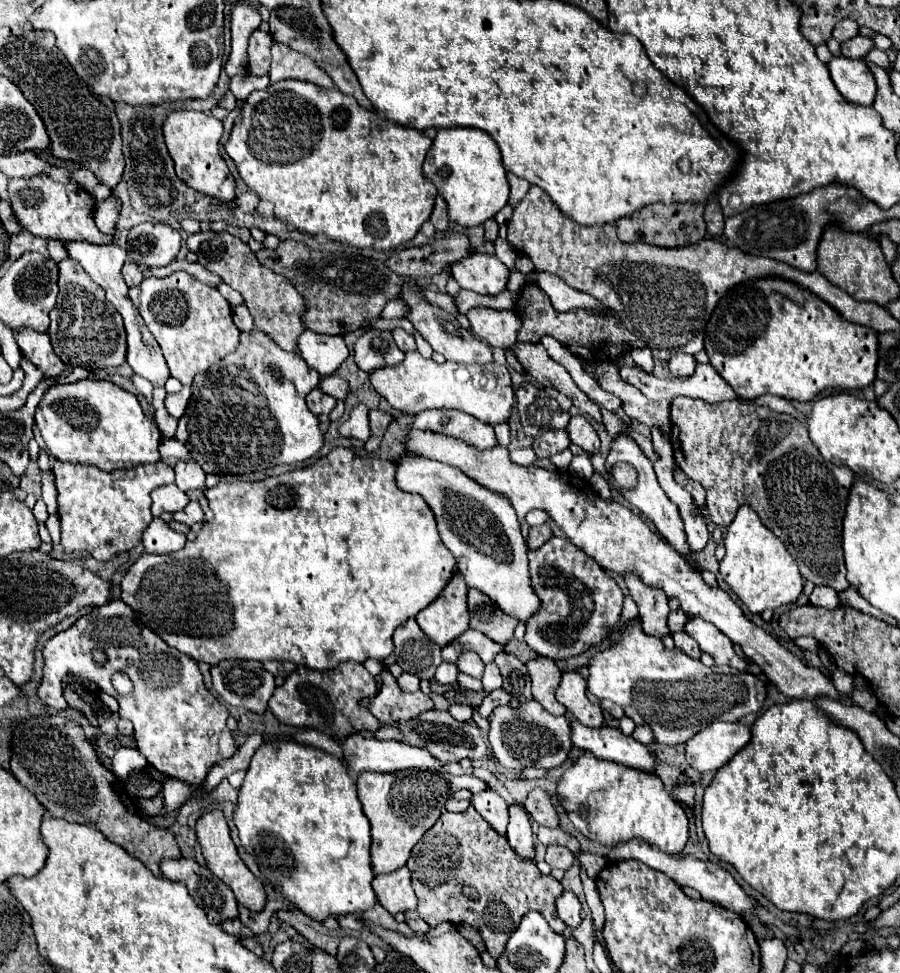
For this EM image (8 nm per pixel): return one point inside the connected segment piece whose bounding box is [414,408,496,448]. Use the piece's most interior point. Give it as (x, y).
(458, 424)

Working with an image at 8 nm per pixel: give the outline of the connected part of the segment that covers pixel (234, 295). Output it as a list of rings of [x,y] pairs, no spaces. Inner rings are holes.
[[[220,284],[218,286],[218,290],[220,290],[220,294],[232,304],[232,306],[238,306],[238,304],[244,304],[244,300],[240,298],[240,294],[234,290],[234,288],[230,288],[228,284]]]

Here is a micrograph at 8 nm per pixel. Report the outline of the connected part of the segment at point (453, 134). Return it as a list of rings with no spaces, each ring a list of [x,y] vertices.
[[[438,128],[422,172],[424,178],[438,188],[448,204],[450,222],[458,226],[480,226],[508,204],[510,186],[500,160],[500,150],[496,148],[496,142],[478,128]]]

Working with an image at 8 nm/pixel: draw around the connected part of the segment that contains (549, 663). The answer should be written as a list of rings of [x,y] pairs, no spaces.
[[[538,656],[534,660],[528,660],[526,668],[528,668],[528,674],[532,678],[534,700],[538,700],[554,716],[568,714],[568,710],[554,698],[554,692],[560,684],[560,678],[562,678],[562,672],[556,666],[556,662],[552,658]]]

